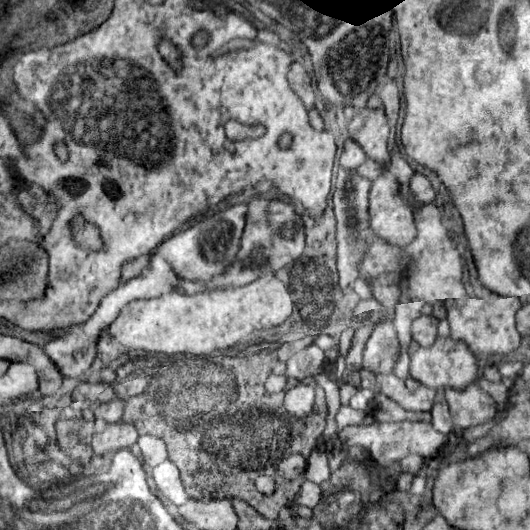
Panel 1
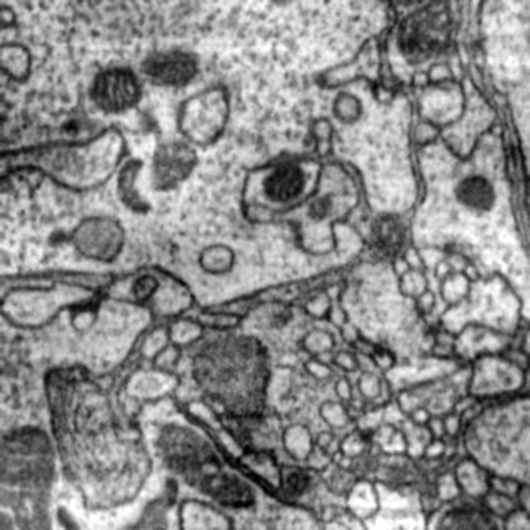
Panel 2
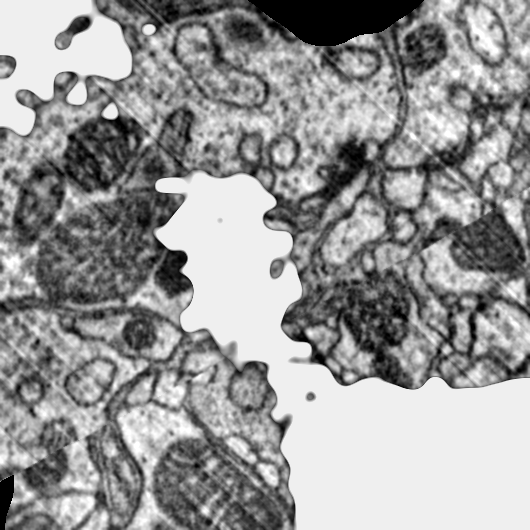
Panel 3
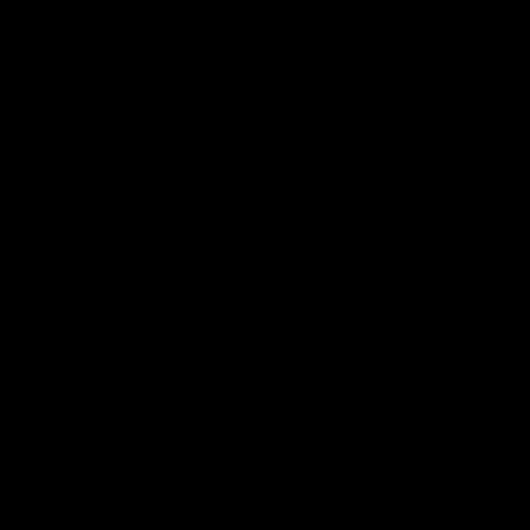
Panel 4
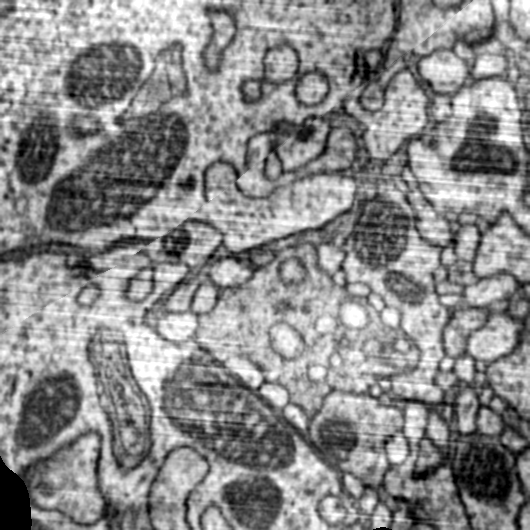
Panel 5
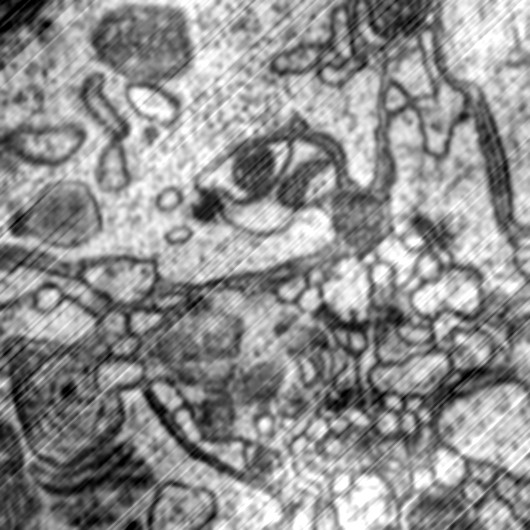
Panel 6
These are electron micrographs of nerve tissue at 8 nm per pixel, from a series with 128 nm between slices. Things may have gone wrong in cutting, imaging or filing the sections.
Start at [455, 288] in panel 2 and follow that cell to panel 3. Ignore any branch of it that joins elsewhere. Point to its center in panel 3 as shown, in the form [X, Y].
[462, 323]

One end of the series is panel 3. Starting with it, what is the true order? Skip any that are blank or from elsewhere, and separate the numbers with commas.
3, 5, 2, 6, 1

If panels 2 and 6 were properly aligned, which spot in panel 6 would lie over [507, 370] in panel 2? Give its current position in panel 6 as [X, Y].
[473, 349]

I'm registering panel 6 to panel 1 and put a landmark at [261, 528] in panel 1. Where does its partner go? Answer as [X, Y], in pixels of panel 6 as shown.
[273, 470]

